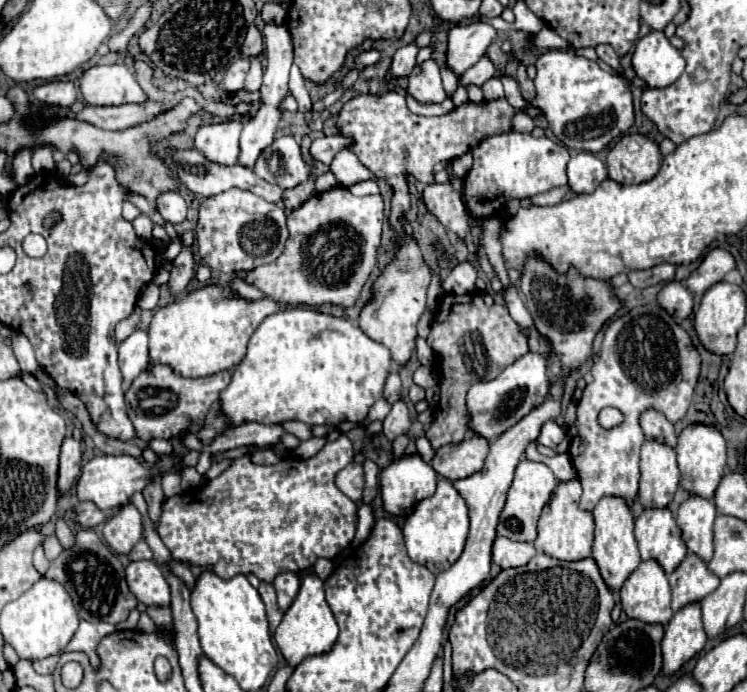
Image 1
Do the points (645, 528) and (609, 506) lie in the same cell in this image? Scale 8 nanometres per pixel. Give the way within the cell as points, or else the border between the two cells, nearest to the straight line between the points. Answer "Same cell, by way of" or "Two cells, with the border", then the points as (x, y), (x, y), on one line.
Two cells, with the border (635, 518), (634, 536), (636, 537), (636, 542), (638, 543), (641, 561)

